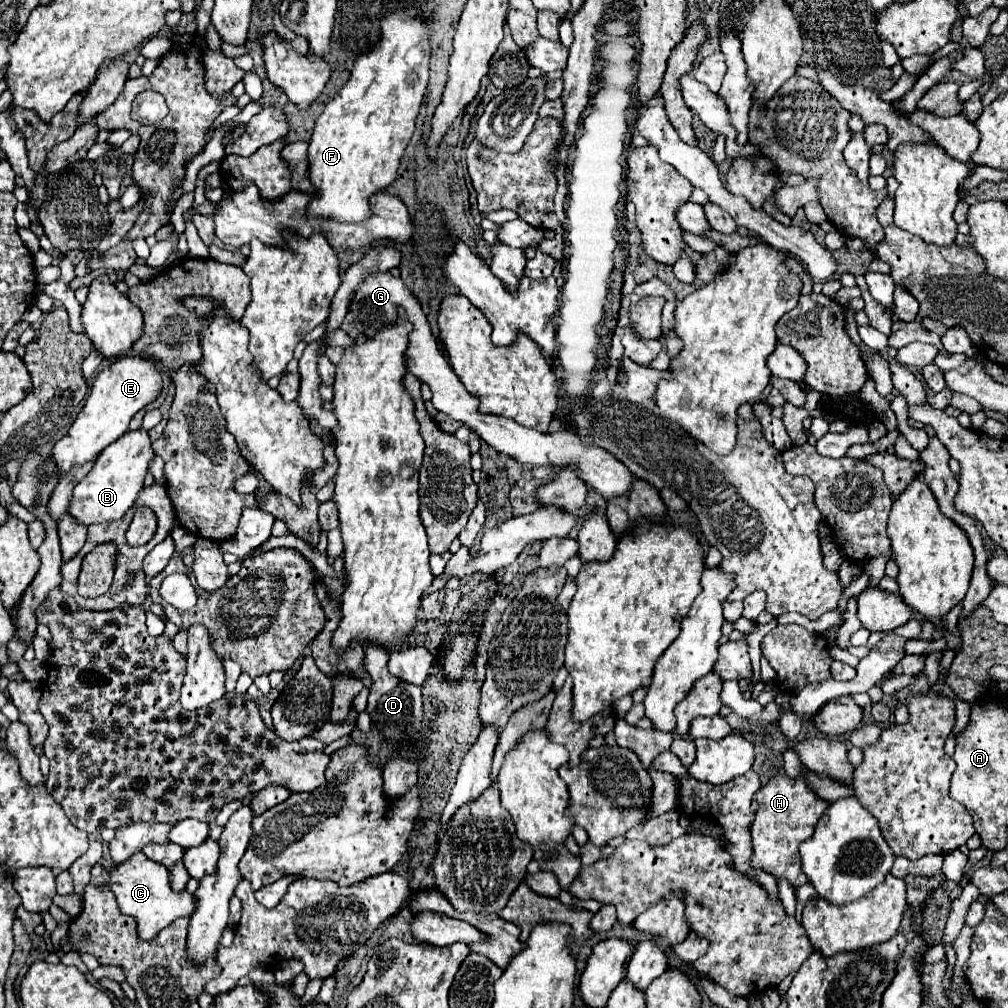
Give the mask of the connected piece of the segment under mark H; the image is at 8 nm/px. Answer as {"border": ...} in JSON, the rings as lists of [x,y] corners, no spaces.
{"border":[[[784,771],[776,773],[772,779],[768,779],[766,785],[762,785],[754,795],[758,809],[754,813],[754,821],[750,825],[752,835],[752,867],[758,867],[766,873],[770,873],[776,879],[786,879],[794,889],[798,889],[806,879],[800,869],[800,843],[806,841],[822,817],[822,811],[826,811],[828,803],[822,799],[816,799],[816,795],[810,793],[806,781],[802,777],[788,779]]]}

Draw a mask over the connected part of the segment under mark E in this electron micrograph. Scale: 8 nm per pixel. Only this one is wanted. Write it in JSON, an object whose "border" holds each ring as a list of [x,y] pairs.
{"border":[[[120,357],[106,365],[94,379],[92,391],[86,405],[78,413],[70,431],[52,447],[50,459],[54,461],[60,475],[70,473],[74,467],[82,467],[86,461],[96,459],[96,455],[108,447],[112,441],[122,437],[128,431],[130,419],[158,397],[162,389],[162,375],[154,367],[152,359],[146,357]]]}

